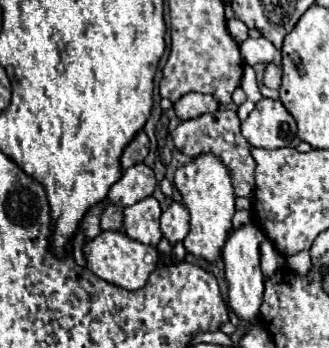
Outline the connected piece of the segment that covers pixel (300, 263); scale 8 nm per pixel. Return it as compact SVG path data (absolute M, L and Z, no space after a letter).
M300 251L300 255L292 255L286 259L288 267L292 271L296 271L298 275L308 275L310 269L312 269L312 259L310 259L310 253L308 251Z

